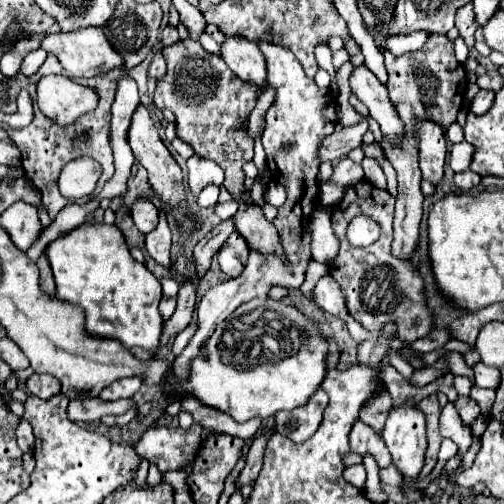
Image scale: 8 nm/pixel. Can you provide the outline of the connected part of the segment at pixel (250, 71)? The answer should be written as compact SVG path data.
M231 36L221 46L223 60L227 66L247 84L255 84L259 90L267 84L267 64L265 56L255 42L241 36Z

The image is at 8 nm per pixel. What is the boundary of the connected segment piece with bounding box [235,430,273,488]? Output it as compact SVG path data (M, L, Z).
M273 430L267 432L267 434L261 434L261 436L257 436L257 438L253 440L253 444L251 444L251 448L249 448L249 454L247 454L245 468L241 470L241 474L239 474L237 482L235 482L237 488L241 488L241 486L245 486L245 484L253 484L255 478L259 476L261 464L263 464L263 450L265 450L265 444L267 444L267 440L269 440L271 434L273 434Z

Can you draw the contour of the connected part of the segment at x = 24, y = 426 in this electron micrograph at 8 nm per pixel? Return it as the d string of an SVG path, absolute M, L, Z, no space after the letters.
M21 420L21 424L17 426L17 444L23 452L33 450L33 430L31 430L31 424L25 420Z

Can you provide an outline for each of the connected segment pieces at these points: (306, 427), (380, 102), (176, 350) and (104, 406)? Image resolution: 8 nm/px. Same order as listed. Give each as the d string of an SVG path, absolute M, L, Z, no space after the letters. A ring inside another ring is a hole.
M319 390L309 400L309 404L295 408L291 412L277 412L275 414L275 432L283 434L295 442L305 442L319 428L327 402L329 400L327 400L325 390Z
M365 66L353 70L349 84L351 84L351 92L369 108L369 116L379 122L381 134L387 138L387 142L391 142L391 146L397 146L403 140L405 126L393 102L389 100L387 88Z
M193 318L193 322L191 322L181 334L177 334L177 338L175 338L175 342L173 342L173 354L175 354L175 356L179 356L181 350L189 344L189 340L193 338L193 334L197 332L197 324L199 324L197 318Z
M77 398L67 406L67 418L71 422L97 422L107 414L123 414L135 402L119 400L119 402L101 402L99 398Z

